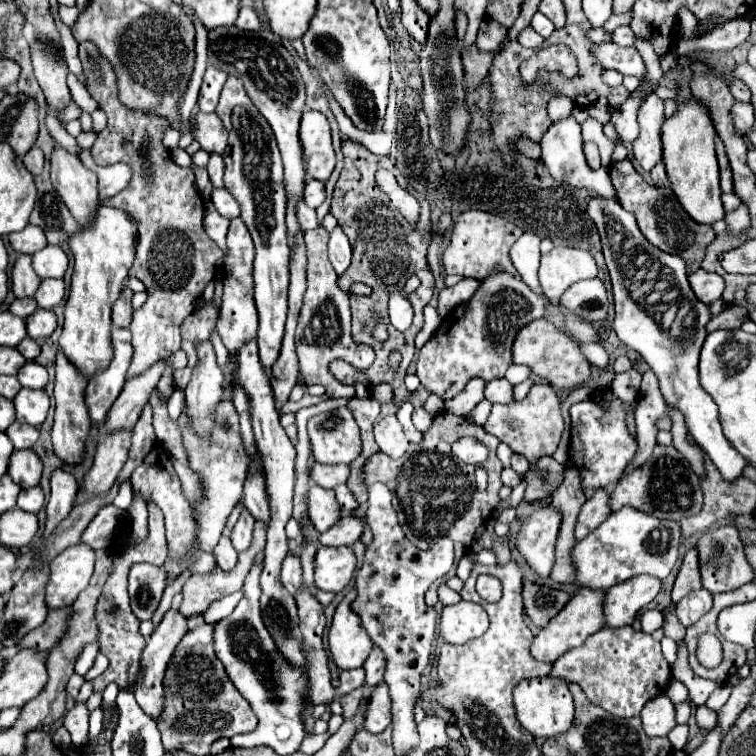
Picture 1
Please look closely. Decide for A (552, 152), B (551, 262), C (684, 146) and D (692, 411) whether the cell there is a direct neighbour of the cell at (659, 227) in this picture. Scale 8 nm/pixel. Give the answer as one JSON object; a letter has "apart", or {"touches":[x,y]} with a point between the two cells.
{"A":{"touches":[612,184]},"B":"apart","C":{"touches":[685,210]},"D":{"touches":[649,241]}}

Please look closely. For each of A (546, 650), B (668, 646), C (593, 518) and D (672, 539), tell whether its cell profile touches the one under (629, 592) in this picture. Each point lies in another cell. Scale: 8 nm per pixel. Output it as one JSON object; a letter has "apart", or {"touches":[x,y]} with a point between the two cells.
{"A":{"touches":[602,609]},"B":"apart","C":"apart","D":{"touches":[634,577]}}

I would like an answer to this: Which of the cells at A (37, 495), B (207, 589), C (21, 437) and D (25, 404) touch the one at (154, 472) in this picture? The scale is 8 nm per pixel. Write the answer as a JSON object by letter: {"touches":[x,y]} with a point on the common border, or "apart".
{"A":"apart","B":{"touches":[205,573]},"C":"apart","D":"apart"}

